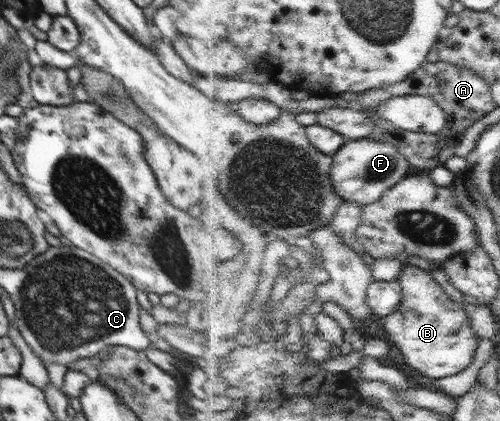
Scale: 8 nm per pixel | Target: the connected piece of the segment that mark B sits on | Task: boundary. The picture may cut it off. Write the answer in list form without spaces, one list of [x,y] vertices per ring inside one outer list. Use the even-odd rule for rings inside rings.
[[[407,264],[400,274],[400,282],[404,287],[404,300],[394,314],[385,318],[385,327],[391,342],[401,351],[406,362],[416,371],[435,380],[445,376],[454,376],[470,369],[475,362],[482,340],[473,328],[466,306],[452,300],[448,292],[436,282],[431,272],[418,266]]]

